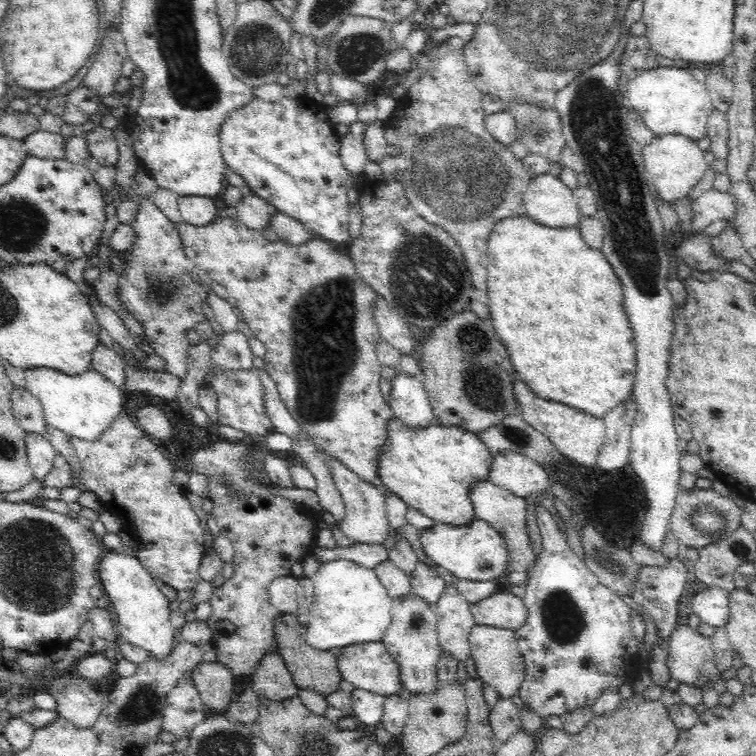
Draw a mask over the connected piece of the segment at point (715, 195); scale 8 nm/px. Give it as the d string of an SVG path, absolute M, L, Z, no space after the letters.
M714 187L706 190L691 205L693 219L688 227L695 233L716 221L732 222L737 215L736 203L737 198L731 190L722 192Z

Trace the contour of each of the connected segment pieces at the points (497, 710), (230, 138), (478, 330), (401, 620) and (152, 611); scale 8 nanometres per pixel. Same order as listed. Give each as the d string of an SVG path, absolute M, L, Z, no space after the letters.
M498 697L494 708L489 711L489 722L497 744L506 743L514 734L523 731L520 708L512 699Z
M253 96L246 100L246 104L222 114L216 137L224 165L231 174L242 177L249 192L272 204L282 214L297 220L323 240L340 244L352 240L348 232L348 187L351 184L339 155L341 135L334 132L333 126L325 106L310 97L296 99L284 96L272 103Z
M469 309L430 331L432 336L424 340L424 346L419 347L419 377L436 424L480 436L487 428L498 426L507 416L519 412L513 394L516 374L508 352L498 336L494 336L492 326L486 326L486 321Z
M410 594L404 603L394 603L391 608L391 623L382 637L382 643L398 665L401 694L406 697L433 695L439 688L437 666L442 651L437 639L435 609Z
M106 551L97 570L118 618L116 628L120 640L142 649L158 663L167 659L175 647L174 626L170 623L170 601L156 586L151 574L141 565L139 559L123 551Z

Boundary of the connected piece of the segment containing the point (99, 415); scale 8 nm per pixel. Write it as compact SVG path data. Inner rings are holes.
M42 368L25 371L25 376L25 390L41 402L46 422L70 438L95 443L122 413L123 393L92 368L74 378Z

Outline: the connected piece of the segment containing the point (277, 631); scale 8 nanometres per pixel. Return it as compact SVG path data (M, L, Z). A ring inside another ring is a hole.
M278 615L274 619L275 650L278 651L278 654L280 657L282 657L284 666L286 669L288 669L288 671L290 671L291 679L299 689L308 689L309 691L314 691L325 697L327 694L339 689L341 676L336 664L336 655L335 652L318 650L317 648L314 648L312 645L308 644L308 641L305 639L306 632L307 630L300 626L297 615Z

